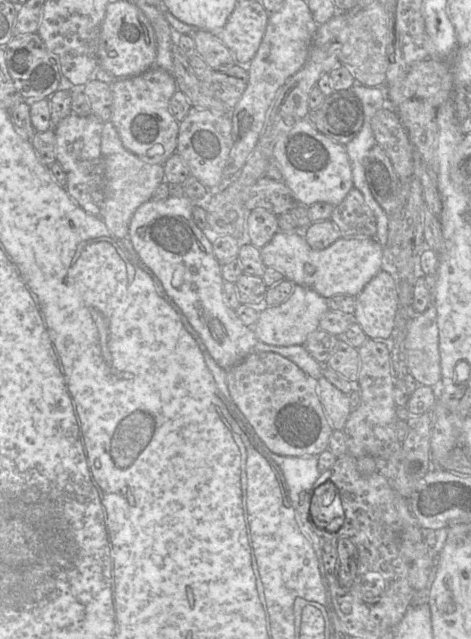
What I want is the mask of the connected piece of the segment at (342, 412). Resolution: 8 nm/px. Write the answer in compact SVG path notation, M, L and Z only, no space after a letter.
M325 377L318 379L318 395L324 412L335 430L343 430L351 414L350 397Z

